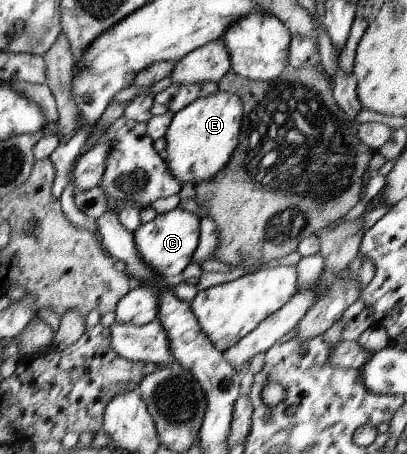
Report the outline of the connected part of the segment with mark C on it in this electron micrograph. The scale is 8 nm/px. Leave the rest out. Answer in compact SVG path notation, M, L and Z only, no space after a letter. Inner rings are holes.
M178 207L164 214L156 214L154 220L140 224L132 233L133 244L140 261L158 277L171 283L180 277L182 270L191 263L199 242L199 218Z

